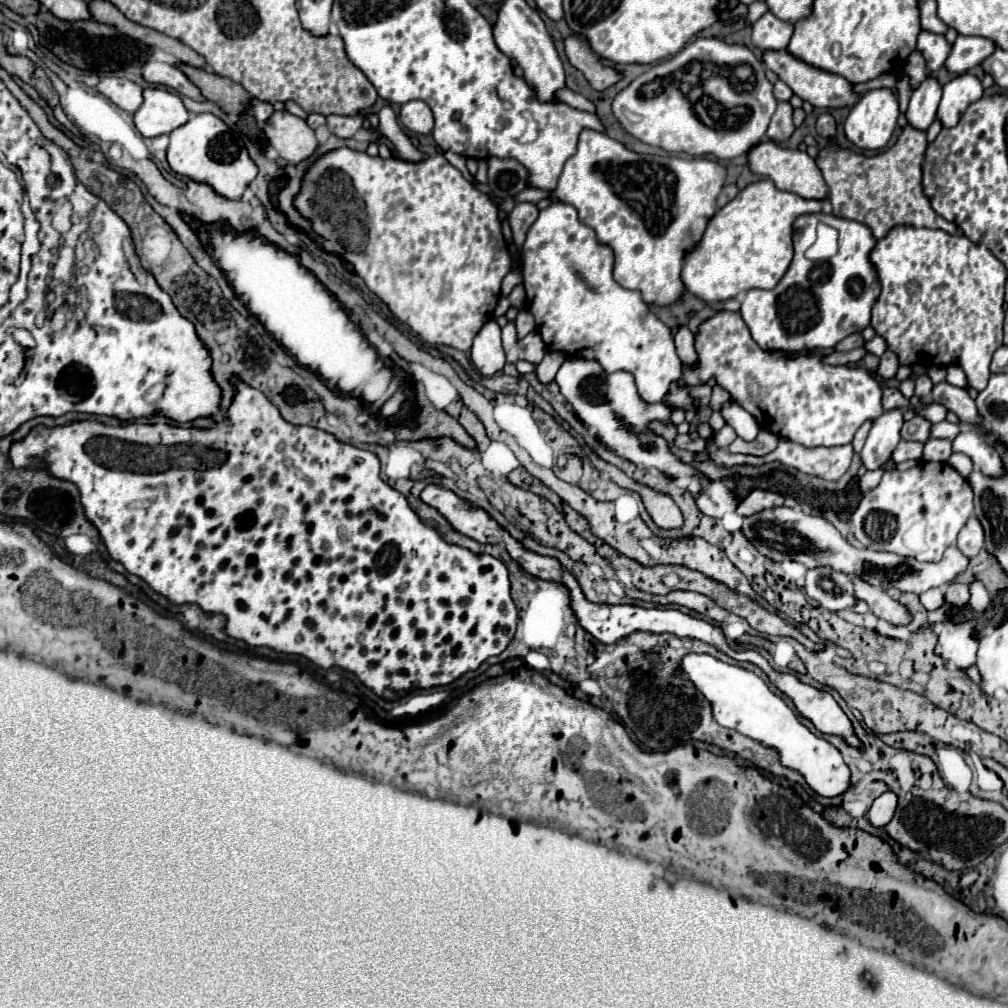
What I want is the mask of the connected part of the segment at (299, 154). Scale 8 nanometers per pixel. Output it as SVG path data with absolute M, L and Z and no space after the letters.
M275 111L271 119L261 127L269 145L279 153L279 157L291 165L313 155L317 139L313 129L301 119L287 111Z

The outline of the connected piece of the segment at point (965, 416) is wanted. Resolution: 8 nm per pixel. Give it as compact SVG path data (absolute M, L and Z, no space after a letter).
M941 381L941 383L933 385L931 397L933 397L935 403L939 403L939 405L947 407L949 411L957 413L957 417L961 419L963 425L983 423L983 419L977 413L975 401L971 399L967 389L961 389L961 387L955 387L955 385L947 383L947 381Z

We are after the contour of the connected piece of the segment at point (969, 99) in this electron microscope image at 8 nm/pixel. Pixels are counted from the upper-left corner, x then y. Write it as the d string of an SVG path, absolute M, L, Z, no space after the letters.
M961 75L943 85L943 97L937 107L937 119L943 127L955 127L965 109L983 95L983 85L975 75Z

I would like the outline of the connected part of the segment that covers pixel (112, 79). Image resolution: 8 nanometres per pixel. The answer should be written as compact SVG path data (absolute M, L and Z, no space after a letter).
M104 76L95 87L101 95L105 95L109 101L113 101L119 109L127 113L135 113L139 105L143 103L143 89L129 81L129 79L116 76Z

